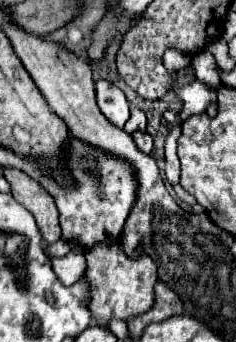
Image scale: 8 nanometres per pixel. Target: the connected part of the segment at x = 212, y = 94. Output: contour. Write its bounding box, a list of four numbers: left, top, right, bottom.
[176,80,218,120]

